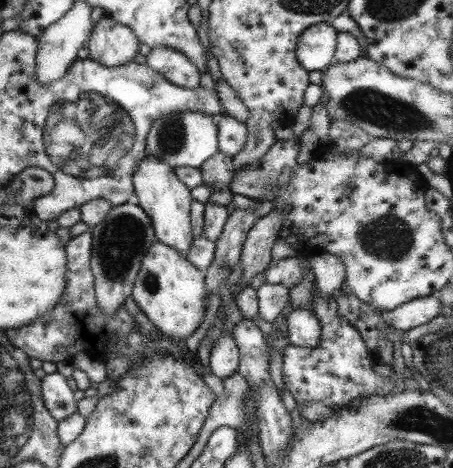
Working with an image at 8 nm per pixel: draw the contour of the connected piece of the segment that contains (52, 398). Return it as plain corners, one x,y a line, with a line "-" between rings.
59,373
45,374
40,379
40,392
45,409
55,421
67,419
76,412
73,391
67,386
65,377

